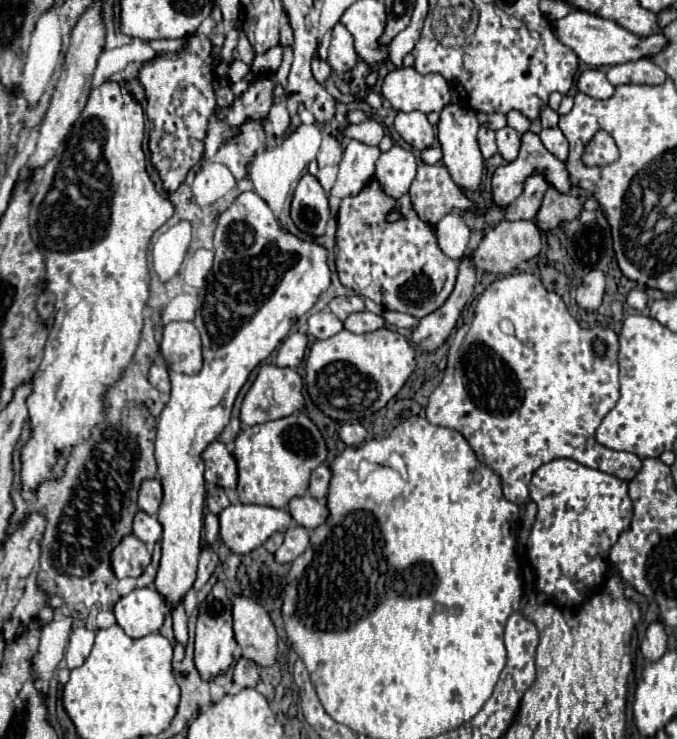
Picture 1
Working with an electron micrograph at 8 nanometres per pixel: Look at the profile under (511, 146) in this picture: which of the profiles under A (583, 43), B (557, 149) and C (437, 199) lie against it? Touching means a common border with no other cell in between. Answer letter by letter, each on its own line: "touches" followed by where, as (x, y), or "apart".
A: apart
B: apart
C: apart

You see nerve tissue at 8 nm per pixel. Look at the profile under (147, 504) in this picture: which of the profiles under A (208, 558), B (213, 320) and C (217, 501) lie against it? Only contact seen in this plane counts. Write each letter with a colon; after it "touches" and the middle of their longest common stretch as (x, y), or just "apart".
A: apart
B: touches (161, 494)
C: apart

